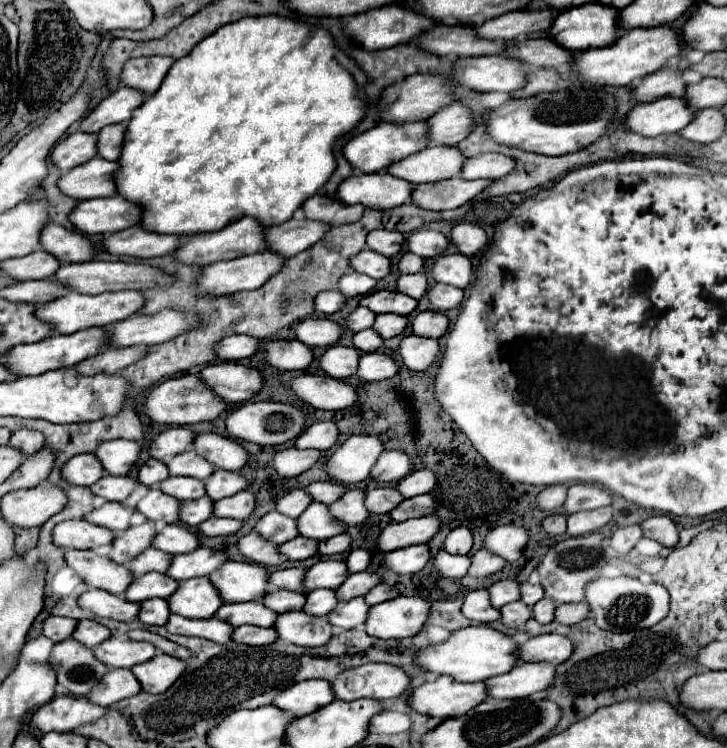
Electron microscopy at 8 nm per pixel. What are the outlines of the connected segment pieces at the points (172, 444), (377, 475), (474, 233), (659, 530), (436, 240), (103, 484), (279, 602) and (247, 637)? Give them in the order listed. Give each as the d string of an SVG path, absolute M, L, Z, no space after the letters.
M181 426L167 428L167 430L159 432L159 434L151 440L149 454L151 454L151 458L155 458L155 460L169 462L175 454L181 454L181 452L191 450L193 438L195 438L195 434L193 434L191 430L187 430L187 428L181 428Z
M393 450L393 452L383 452L377 458L369 478L377 480L377 482L397 482L397 480L405 478L409 474L409 470L411 470L411 458L405 452Z
M457 224L451 230L451 242L457 246L457 250L465 256L477 254L487 244L485 232L477 224Z
M651 516L645 522L641 522L641 530L645 538L657 540L663 546L677 546L679 542L679 532L675 522L669 516Z
M415 230L407 236L407 250L417 252L445 252L449 240L437 230Z
M103 476L99 478L93 486L91 492L105 498L105 500L115 500L115 502L123 502L127 500L127 496L139 486L139 482L131 476Z
M269 590L269 594L265 594L265 598L261 600L267 608L275 610L275 608L293 608L293 610L303 610L305 604L305 596L303 594L295 594L291 590Z
M239 626L231 634L233 642L247 644L247 646L265 646L275 642L275 628L259 628L259 626Z

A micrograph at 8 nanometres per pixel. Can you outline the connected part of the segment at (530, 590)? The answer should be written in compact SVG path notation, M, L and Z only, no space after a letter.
M529 582L521 584L521 602L525 602L527 606L537 604L543 596L545 596L545 592L543 592L543 588L539 584L535 584L535 586L529 584Z

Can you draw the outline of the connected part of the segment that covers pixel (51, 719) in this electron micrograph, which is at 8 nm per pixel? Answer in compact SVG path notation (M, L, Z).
M55 696L51 702L41 706L33 716L33 726L41 732L71 732L81 724L99 720L107 710L103 706L91 704L85 698Z

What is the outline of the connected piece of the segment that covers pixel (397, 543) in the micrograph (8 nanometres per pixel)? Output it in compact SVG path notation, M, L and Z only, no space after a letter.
M435 516L413 518L399 524L393 522L381 530L377 538L377 548L381 552L393 552L397 548L425 544L437 534L437 530L439 530L439 520Z

